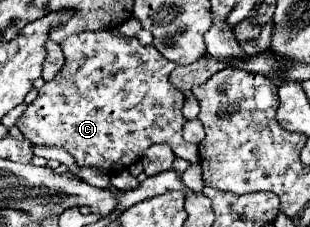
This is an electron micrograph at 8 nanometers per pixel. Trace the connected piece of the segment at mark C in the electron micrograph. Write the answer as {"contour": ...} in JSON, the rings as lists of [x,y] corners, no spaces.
{"contour":[[[111,30],[103,32],[83,32],[67,38],[63,44],[65,66],[61,72],[45,82],[39,92],[49,94],[49,100],[37,110],[31,110],[31,104],[17,120],[17,128],[29,138],[33,144],[47,144],[47,146],[61,146],[67,150],[79,166],[95,166],[105,170],[107,174],[121,172],[137,162],[143,152],[151,144],[169,144],[177,158],[185,158],[191,164],[199,162],[197,144],[189,144],[183,140],[183,124],[187,122],[181,108],[183,108],[183,94],[177,90],[167,78],[169,72],[175,68],[163,54],[159,54],[153,46],[141,46],[137,38],[119,36]]]}

